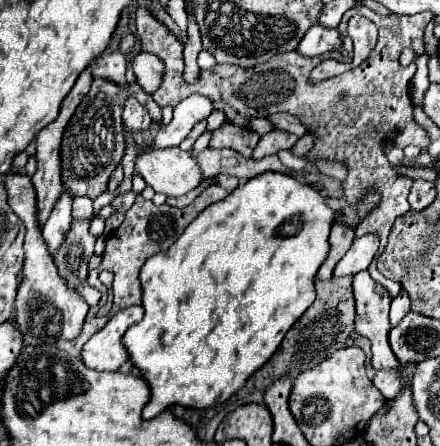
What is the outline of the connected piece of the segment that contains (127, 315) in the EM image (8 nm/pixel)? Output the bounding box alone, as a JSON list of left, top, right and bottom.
[81,306,143,372]

